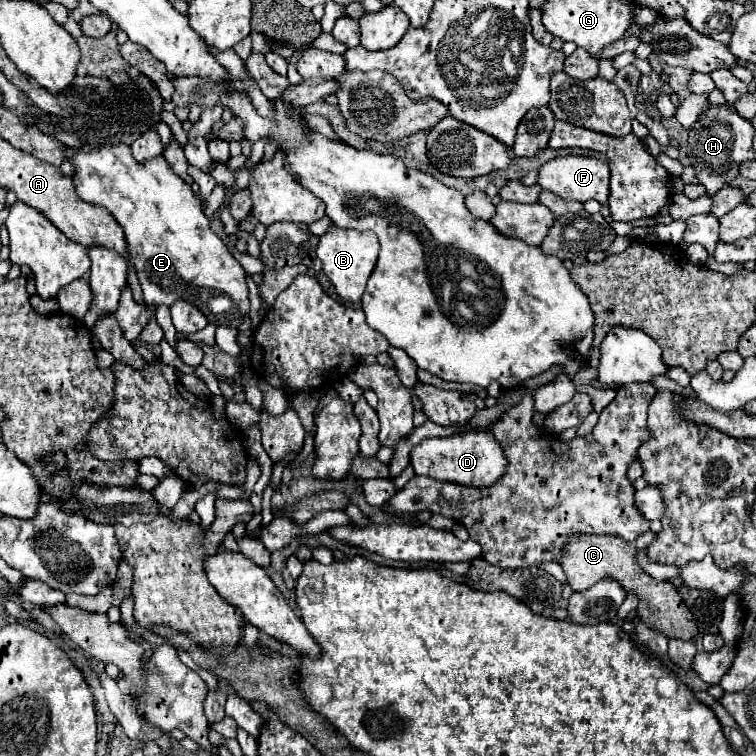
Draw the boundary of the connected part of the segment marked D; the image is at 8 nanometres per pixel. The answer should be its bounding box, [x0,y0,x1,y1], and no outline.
[411,433,507,487]

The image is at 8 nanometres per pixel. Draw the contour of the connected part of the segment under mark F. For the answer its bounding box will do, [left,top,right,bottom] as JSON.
[539,157,609,205]

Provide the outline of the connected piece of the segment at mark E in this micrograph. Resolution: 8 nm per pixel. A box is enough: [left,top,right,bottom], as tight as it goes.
[69,145,249,329]

